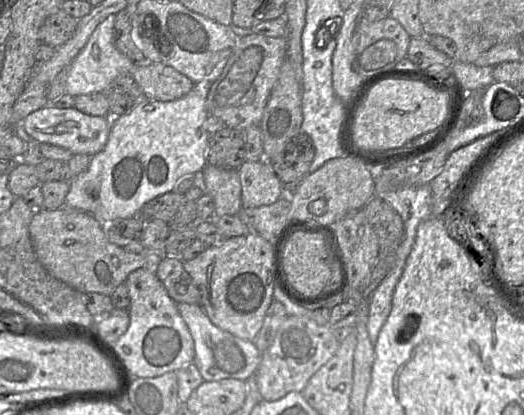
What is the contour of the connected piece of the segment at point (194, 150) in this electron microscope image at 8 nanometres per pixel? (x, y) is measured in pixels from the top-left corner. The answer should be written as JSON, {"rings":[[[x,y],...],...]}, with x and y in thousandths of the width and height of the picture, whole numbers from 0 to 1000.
{"rings":[[[372,202],[363,222],[336,241],[302,243],[273,231],[258,241],[258,255],[244,275],[200,277],[210,304],[204,342],[193,364],[174,376],[166,410],[134,436],[122,499],[168,511],[197,542],[208,542],[231,528],[261,523],[275,492],[328,460],[349,422],[387,410],[395,395],[393,354],[399,333],[389,311],[397,280],[393,231],[395,207]]]}

